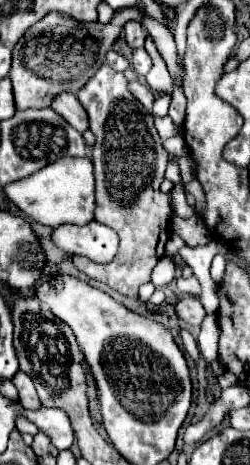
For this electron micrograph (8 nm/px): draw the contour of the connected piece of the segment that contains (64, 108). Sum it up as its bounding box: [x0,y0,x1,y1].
[51,94,89,132]

